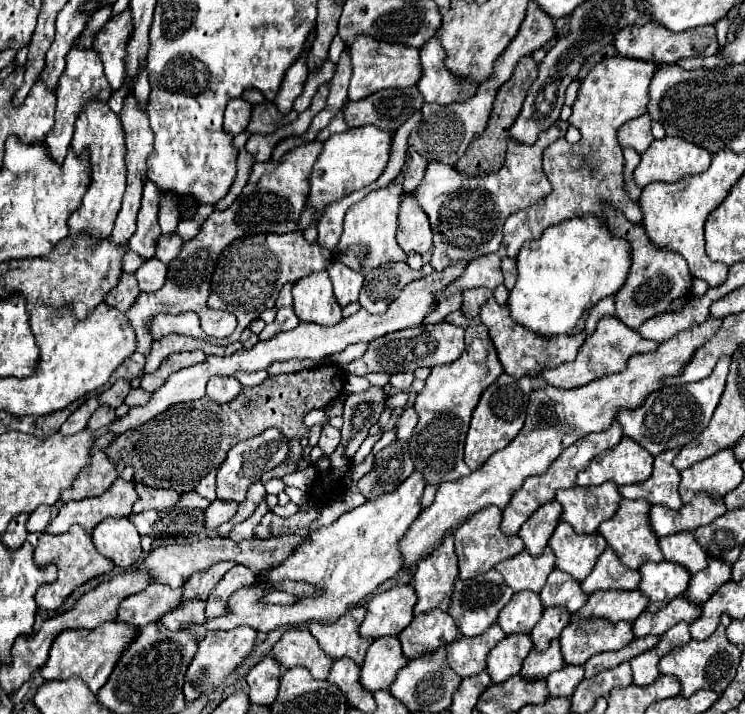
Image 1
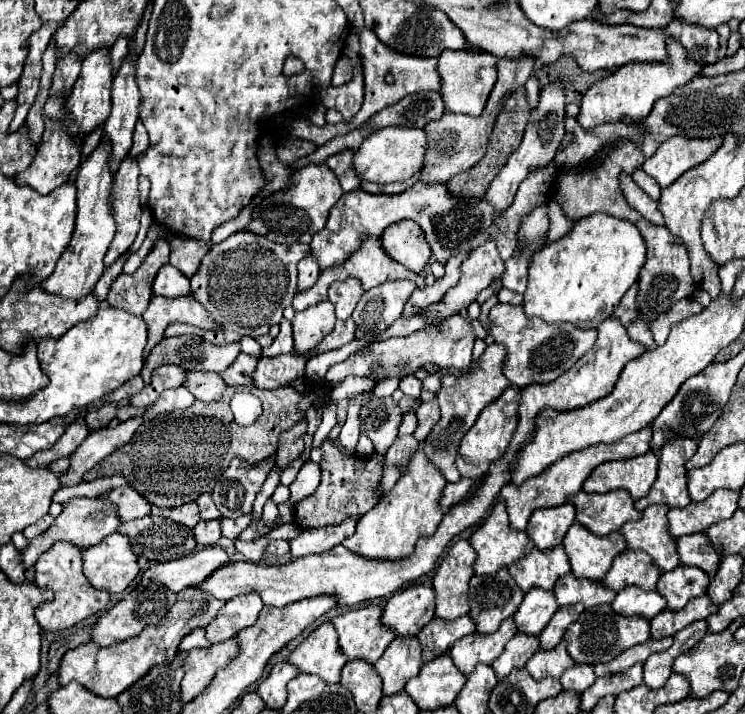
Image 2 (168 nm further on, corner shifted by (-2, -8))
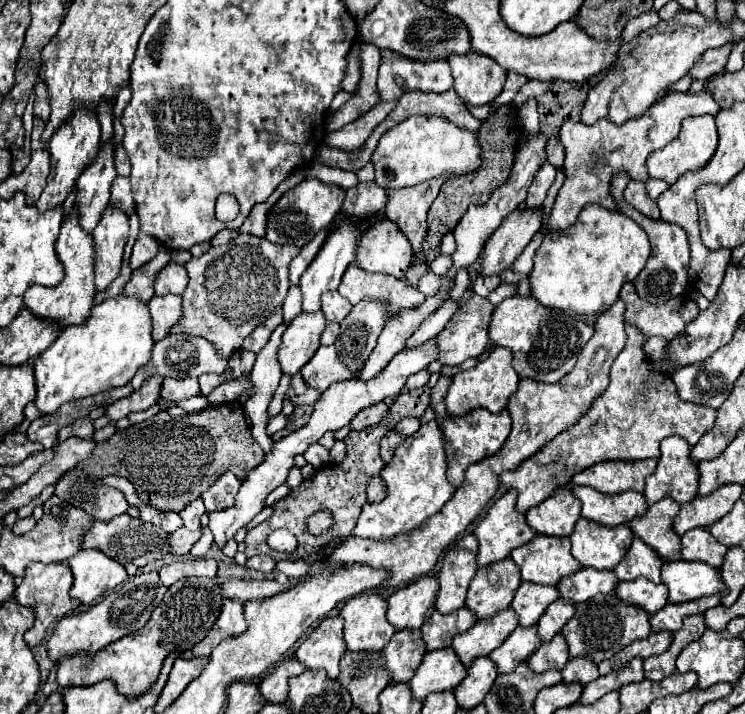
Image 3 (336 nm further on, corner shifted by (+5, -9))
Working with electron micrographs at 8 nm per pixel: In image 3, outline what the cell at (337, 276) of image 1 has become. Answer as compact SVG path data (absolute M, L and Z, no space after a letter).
M328 291L322 295L322 313L326 321L340 323L350 313L350 309L352 309L352 303L344 299L338 291Z

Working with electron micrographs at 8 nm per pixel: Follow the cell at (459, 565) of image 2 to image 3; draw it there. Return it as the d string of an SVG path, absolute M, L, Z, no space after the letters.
M474 533L460 539L444 557L442 569L438 573L440 591L436 599L436 609L440 613L452 613L466 603L466 591L476 575L476 555L478 539Z

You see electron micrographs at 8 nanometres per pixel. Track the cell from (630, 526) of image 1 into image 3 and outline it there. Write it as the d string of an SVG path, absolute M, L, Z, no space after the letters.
M664 497L640 517L630 521L630 527L636 537L640 537L644 543L654 547L654 551L664 561L676 561L682 559L680 549L680 537L672 529L674 517L680 511L680 503L676 503L672 497Z

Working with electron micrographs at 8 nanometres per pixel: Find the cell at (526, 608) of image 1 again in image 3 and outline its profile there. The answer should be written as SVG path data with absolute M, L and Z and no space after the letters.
M522 581L510 607L518 613L520 625L528 627L528 625L536 625L538 619L540 619L540 615L546 611L546 607L552 601L556 601L558 597L560 595L558 595L556 587L536 585L536 583Z

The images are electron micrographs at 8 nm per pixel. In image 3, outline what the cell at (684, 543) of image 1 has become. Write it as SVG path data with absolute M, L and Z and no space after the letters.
M706 527L690 529L682 535L682 559L702 561L712 567L720 567L726 555L726 547L720 545Z

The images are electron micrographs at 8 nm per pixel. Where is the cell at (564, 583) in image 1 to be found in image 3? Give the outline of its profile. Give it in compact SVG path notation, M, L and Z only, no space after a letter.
M584 567L574 575L564 577L558 583L558 591L562 599L570 599L574 603L582 603L592 599L598 593L610 593L612 589L616 589L618 579L614 575L614 571L598 571L598 569L590 569Z

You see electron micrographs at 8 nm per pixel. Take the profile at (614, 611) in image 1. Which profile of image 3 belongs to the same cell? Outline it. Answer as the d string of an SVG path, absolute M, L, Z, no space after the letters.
M634 579L634 581L624 581L618 583L616 595L622 601L628 601L632 605L640 605L648 613L660 611L668 603L668 589L666 585L656 585L648 579Z

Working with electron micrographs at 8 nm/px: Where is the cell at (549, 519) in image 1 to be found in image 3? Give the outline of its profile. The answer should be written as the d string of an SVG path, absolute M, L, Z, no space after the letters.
M568 485L558 487L548 499L540 505L526 511L528 525L540 535L570 535L580 517L580 501L572 497Z

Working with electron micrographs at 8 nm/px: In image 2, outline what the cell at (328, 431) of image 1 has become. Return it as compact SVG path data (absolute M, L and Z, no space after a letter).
M325 440L321 444L323 460L321 460L321 484L319 488L303 498L299 504L295 504L295 524L303 528L319 528L329 524L339 524L347 516L363 516L367 510L371 510L379 502L377 484L383 468L383 456L369 456L367 462L361 458L345 458L337 444L331 440Z

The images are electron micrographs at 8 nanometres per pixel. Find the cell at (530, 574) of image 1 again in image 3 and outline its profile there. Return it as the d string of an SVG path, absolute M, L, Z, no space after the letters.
M536 535L534 541L514 549L512 559L520 567L524 581L540 585L558 585L562 577L580 569L570 553L570 537Z

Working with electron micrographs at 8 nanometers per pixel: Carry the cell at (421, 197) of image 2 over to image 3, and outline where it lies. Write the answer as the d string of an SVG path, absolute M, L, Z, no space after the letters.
M340 219L336 223L336 229L332 231L332 235L328 235L328 241L324 243L324 247L320 249L320 253L316 255L316 259L312 261L312 265L308 265L308 269L302 273L300 277L300 291L302 291L302 311L304 313L314 313L320 309L320 295L324 291L334 291L340 285L340 279L344 275L344 271L348 269L348 265L354 263L356 259L356 241L360 237L360 233L364 231L364 227L368 227L372 221L366 221L364 225L352 225L352 221L344 221Z

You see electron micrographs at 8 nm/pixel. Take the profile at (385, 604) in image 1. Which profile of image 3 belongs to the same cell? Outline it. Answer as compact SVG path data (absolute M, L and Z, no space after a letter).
M430 575L398 589L388 597L388 621L396 629L420 629L434 611L436 593L438 579Z

